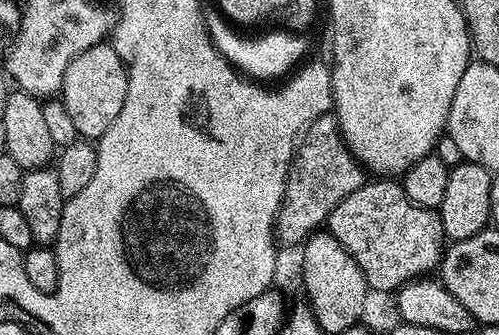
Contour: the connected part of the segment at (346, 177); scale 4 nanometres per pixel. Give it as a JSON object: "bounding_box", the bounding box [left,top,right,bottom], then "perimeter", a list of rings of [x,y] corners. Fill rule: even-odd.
{"bounding_box":[275,114,366,245],"perimeter":[[[332,114],[317,116],[309,122],[299,137],[292,161],[288,164],[288,177],[284,183],[284,197],[276,215],[275,235],[284,244],[299,245],[314,229],[327,221],[328,215],[346,198],[366,183],[366,173],[344,144],[336,117]]]}

